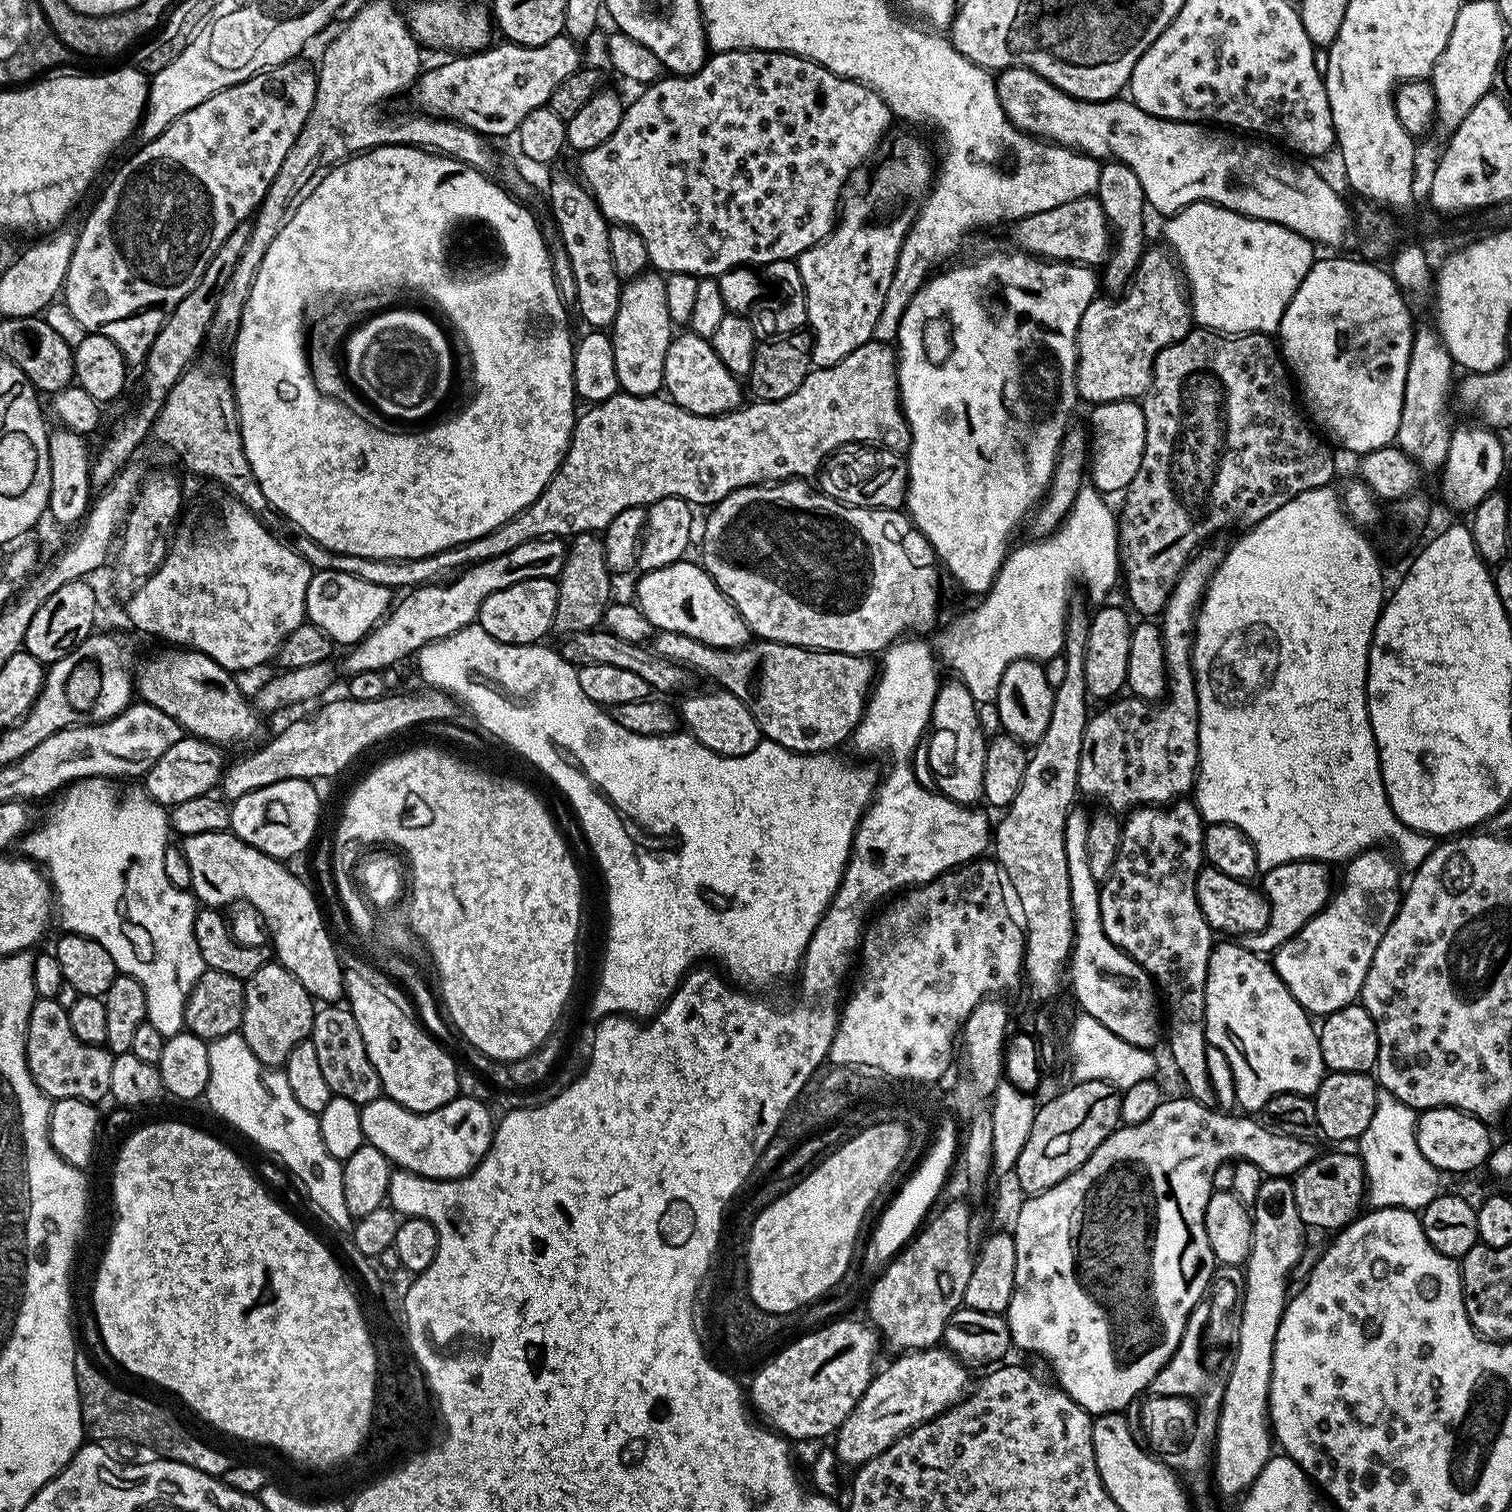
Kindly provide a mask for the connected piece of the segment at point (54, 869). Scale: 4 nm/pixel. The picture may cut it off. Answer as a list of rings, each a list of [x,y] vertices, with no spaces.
[[[91,776],[89,780],[77,780],[75,784],[69,784],[63,789],[60,801],[56,804],[56,809],[48,816],[48,821],[41,828],[33,827],[31,831],[23,837],[23,855],[27,859],[43,866],[46,875],[52,881],[52,891],[54,893],[54,904],[58,909],[58,924],[64,927],[65,933],[73,936],[85,936],[94,942],[98,942],[114,958],[114,966],[117,973],[125,976],[133,976],[146,990],[146,1002],[148,1010],[147,1023],[153,1024],[158,1029],[158,1034],[165,1038],[178,1034],[184,1028],[184,1003],[188,1001],[189,994],[194,990],[198,978],[204,973],[204,959],[198,950],[198,938],[194,938],[194,918],[198,911],[198,901],[191,891],[174,886],[170,878],[166,878],[166,866],[162,862],[164,849],[169,847],[170,840],[170,816],[165,805],[159,804],[157,800],[151,800],[147,792],[137,790],[137,792],[120,792],[115,788],[111,779],[102,776]]]

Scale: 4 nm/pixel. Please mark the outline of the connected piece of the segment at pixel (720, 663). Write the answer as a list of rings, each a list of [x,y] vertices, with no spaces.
[[[657,631],[651,637],[650,647],[662,658],[670,658],[670,662],[689,668],[699,677],[709,676],[717,680],[723,691],[734,694],[748,709],[758,722],[761,733],[767,739],[778,742],[783,748],[801,754],[828,754],[840,743],[847,741],[868,707],[868,697],[874,687],[878,675],[875,663],[871,664],[868,656],[855,656],[845,652],[817,652],[814,648],[799,648],[789,644],[779,644],[773,640],[757,639],[743,648],[715,648],[706,646],[706,642],[698,642],[698,638],[690,638],[677,632]]]

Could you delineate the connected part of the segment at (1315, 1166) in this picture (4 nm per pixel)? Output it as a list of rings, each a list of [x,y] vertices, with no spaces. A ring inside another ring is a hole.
[[[1328,1152],[1317,1155],[1292,1180],[1294,1202],[1302,1222],[1309,1228],[1339,1230],[1361,1215],[1366,1204],[1365,1174],[1359,1155]]]

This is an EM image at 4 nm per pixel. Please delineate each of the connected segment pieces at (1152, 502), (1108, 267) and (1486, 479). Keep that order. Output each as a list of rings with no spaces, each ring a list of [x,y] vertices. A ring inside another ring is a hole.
[[[1193,327],[1192,331],[1186,334],[1186,338],[1166,346],[1166,350],[1158,354],[1152,367],[1152,381],[1148,393],[1142,398],[1142,405],[1145,414],[1145,450],[1138,474],[1134,475],[1132,484],[1123,493],[1124,509],[1119,509],[1118,512],[1120,566],[1122,584],[1128,587],[1128,600],[1132,603],[1131,611],[1141,612],[1139,615],[1144,618],[1156,618],[1163,613],[1166,602],[1189,560],[1196,555],[1201,545],[1211,541],[1208,540],[1211,536],[1218,535],[1231,520],[1236,524],[1245,523],[1244,525],[1251,526],[1274,514],[1274,510],[1286,506],[1288,500],[1298,498],[1298,494],[1306,490],[1329,487],[1336,476],[1336,460],[1332,457],[1331,450],[1327,448],[1329,445],[1322,439],[1321,433],[1306,419],[1298,403],[1298,392],[1294,387],[1293,377],[1280,354],[1277,341],[1263,332],[1225,334],[1213,332],[1210,328]]]
[[[1109,159],[1101,163],[1098,174],[1098,186],[1095,197],[1100,201],[1104,216],[1108,220],[1110,229],[1110,251],[1108,259],[1102,265],[1102,288],[1108,294],[1119,294],[1132,283],[1132,276],[1144,257],[1146,243],[1144,244],[1144,212],[1146,201],[1142,182],[1138,182],[1138,174],[1130,166],[1120,160]]]
[[[1479,423],[1453,427],[1450,438],[1450,450],[1446,462],[1439,473],[1440,496],[1456,512],[1471,513],[1491,492],[1501,487],[1500,479],[1504,476],[1504,444],[1493,429]]]

